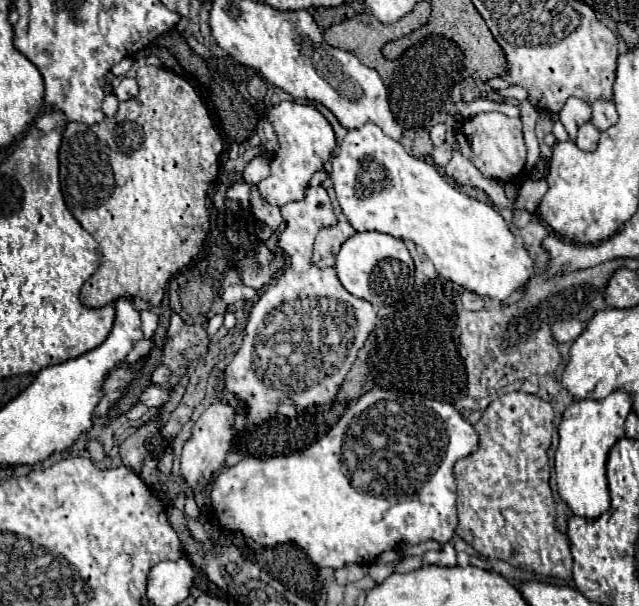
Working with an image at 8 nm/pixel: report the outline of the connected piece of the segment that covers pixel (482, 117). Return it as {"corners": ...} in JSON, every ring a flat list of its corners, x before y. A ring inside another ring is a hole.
{"corners":[[481,112,461,124,455,132,455,142,461,154,475,164,475,168,485,176,499,182,515,180,525,168,525,144,523,126,519,118,509,118,501,112]]}

